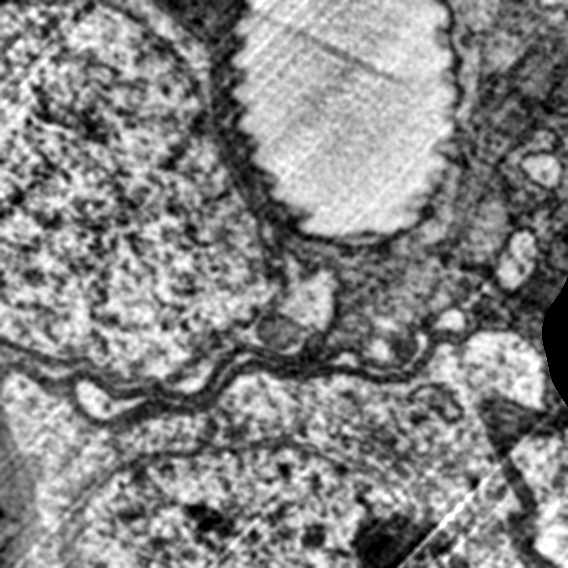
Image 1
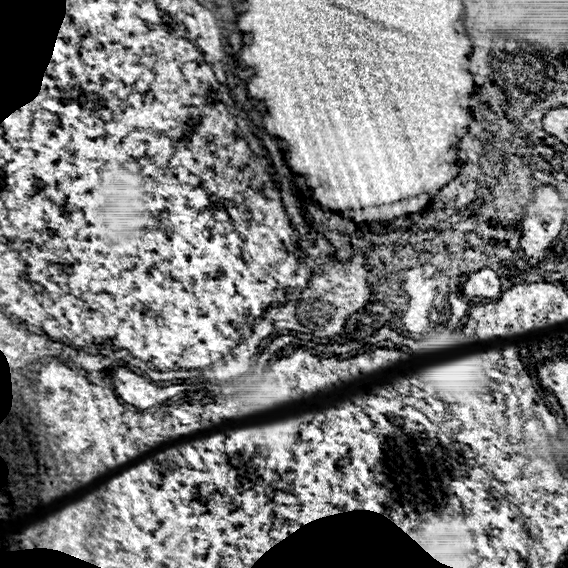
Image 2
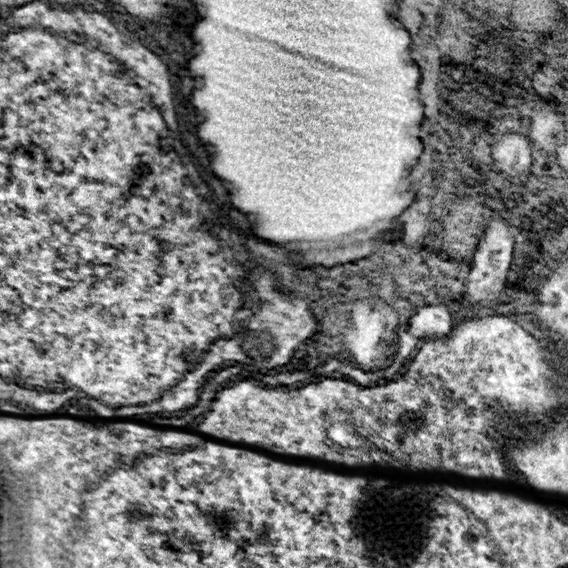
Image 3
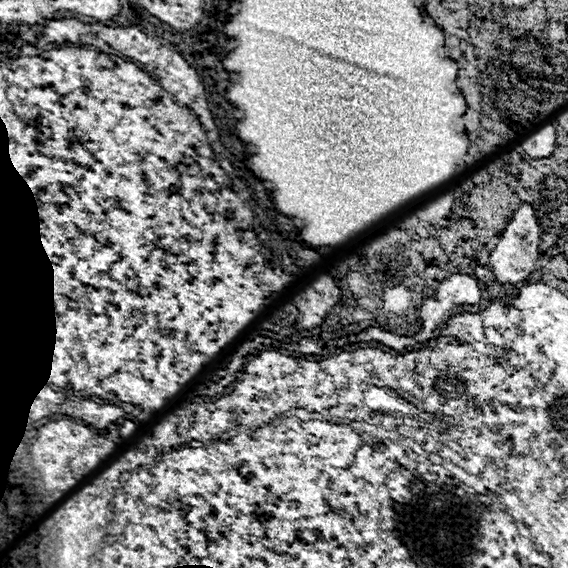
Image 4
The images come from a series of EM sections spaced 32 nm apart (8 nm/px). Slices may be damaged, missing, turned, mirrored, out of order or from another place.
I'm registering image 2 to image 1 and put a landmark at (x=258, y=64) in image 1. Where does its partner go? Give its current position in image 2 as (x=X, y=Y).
(x=266, y=26)

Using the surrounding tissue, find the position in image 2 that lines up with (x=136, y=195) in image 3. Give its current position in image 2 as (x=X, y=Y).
(x=185, y=146)

